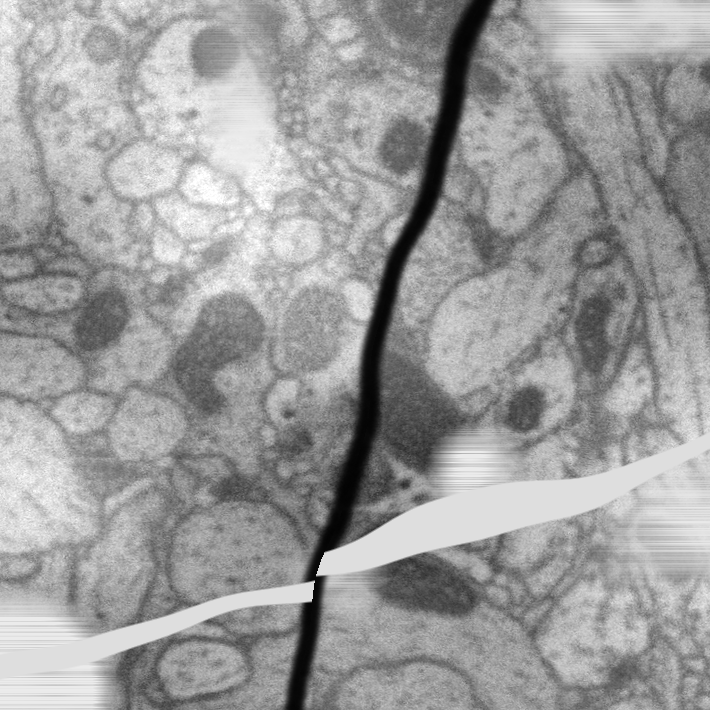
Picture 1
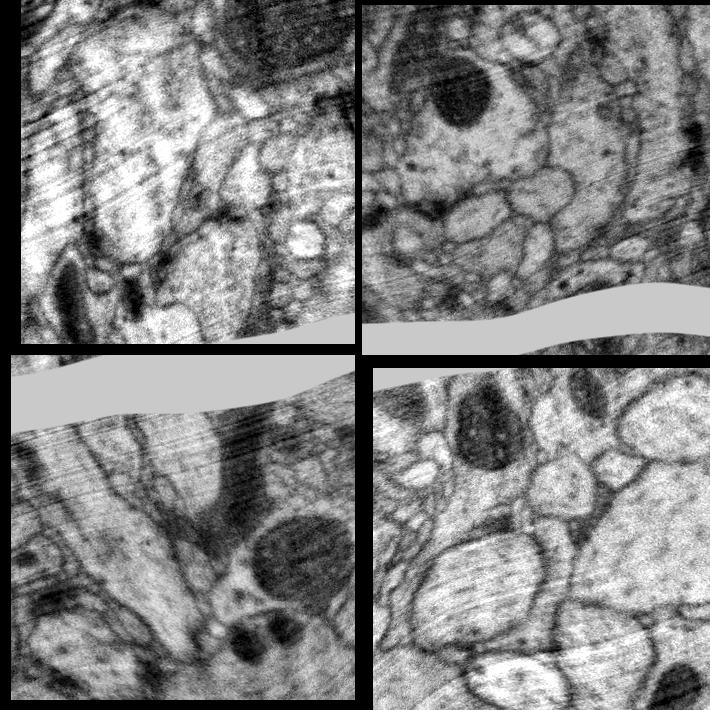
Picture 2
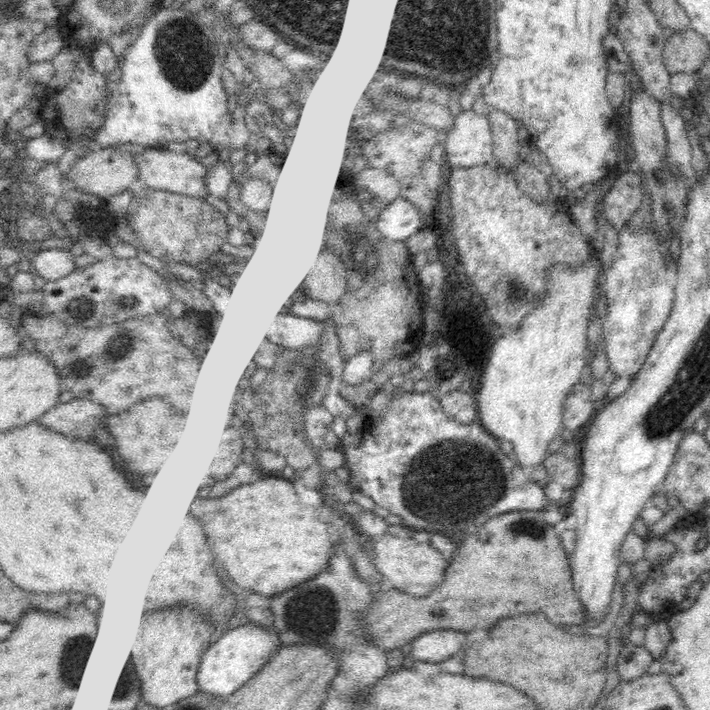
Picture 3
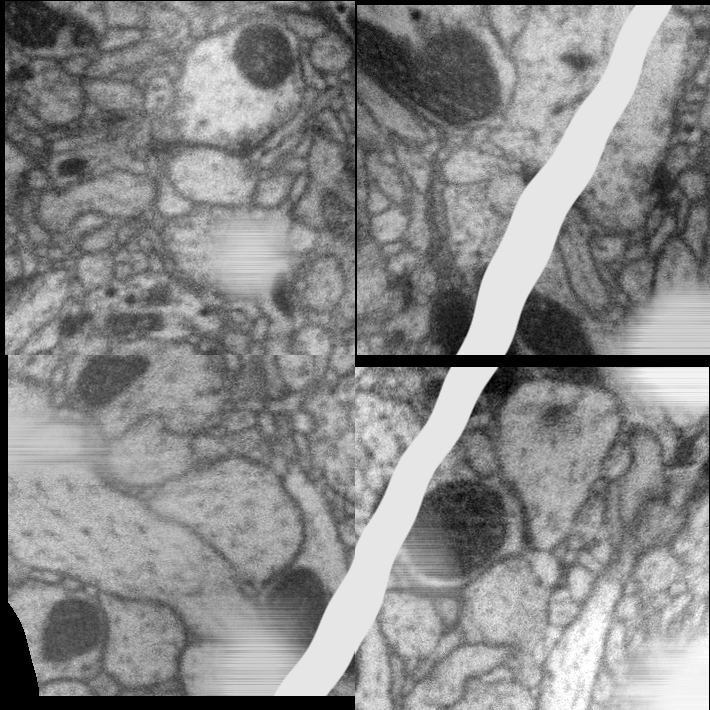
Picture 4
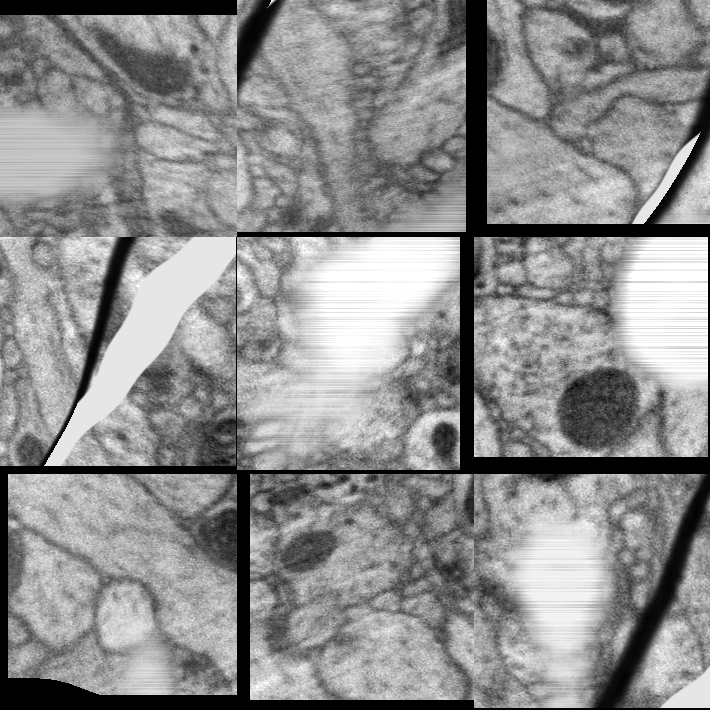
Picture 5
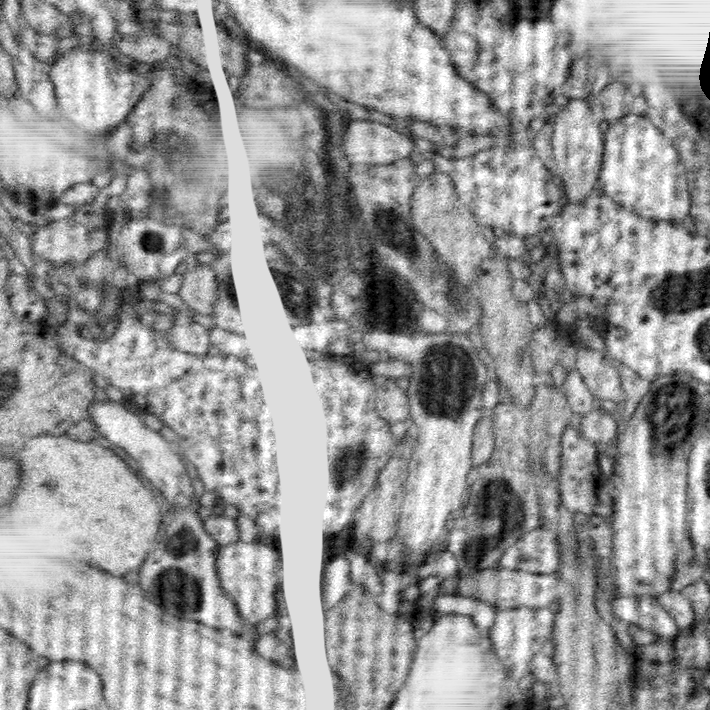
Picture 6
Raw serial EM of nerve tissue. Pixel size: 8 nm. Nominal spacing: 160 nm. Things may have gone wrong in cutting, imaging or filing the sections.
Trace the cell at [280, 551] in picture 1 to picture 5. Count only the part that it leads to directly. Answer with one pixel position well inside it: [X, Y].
[401, 669]

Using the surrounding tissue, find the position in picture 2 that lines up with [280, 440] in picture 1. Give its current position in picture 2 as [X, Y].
[444, 492]

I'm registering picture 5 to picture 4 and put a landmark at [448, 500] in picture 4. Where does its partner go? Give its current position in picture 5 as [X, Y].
[605, 376]

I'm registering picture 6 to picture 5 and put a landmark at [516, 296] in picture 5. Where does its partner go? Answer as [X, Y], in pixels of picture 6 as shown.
[216, 357]

